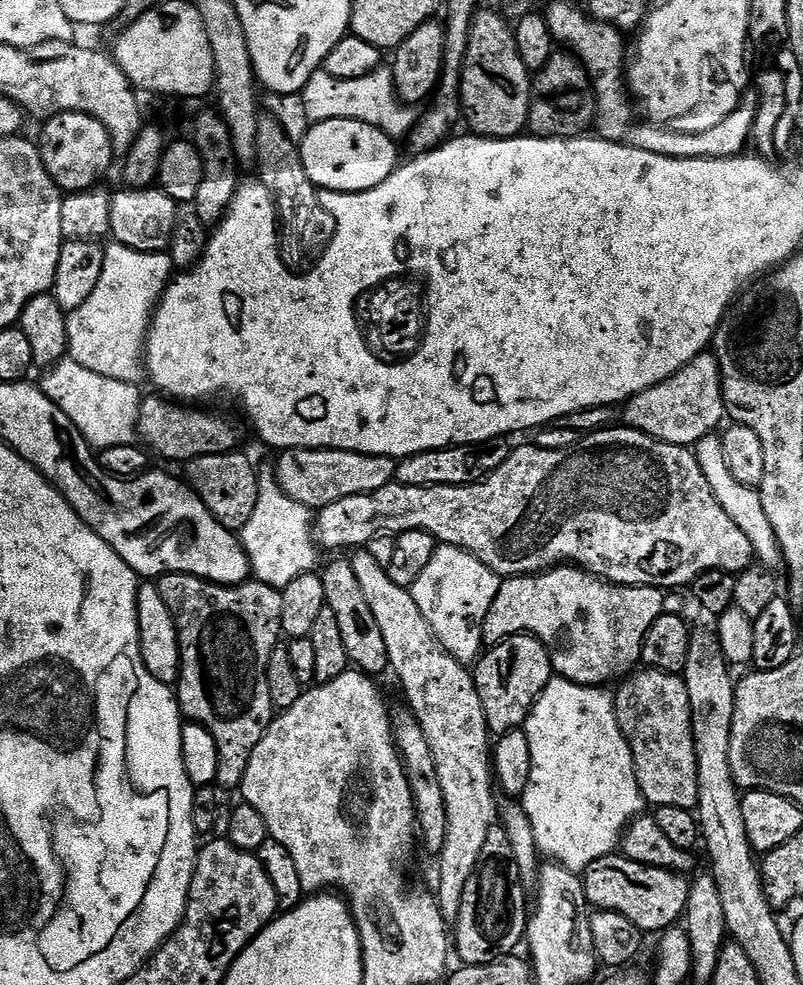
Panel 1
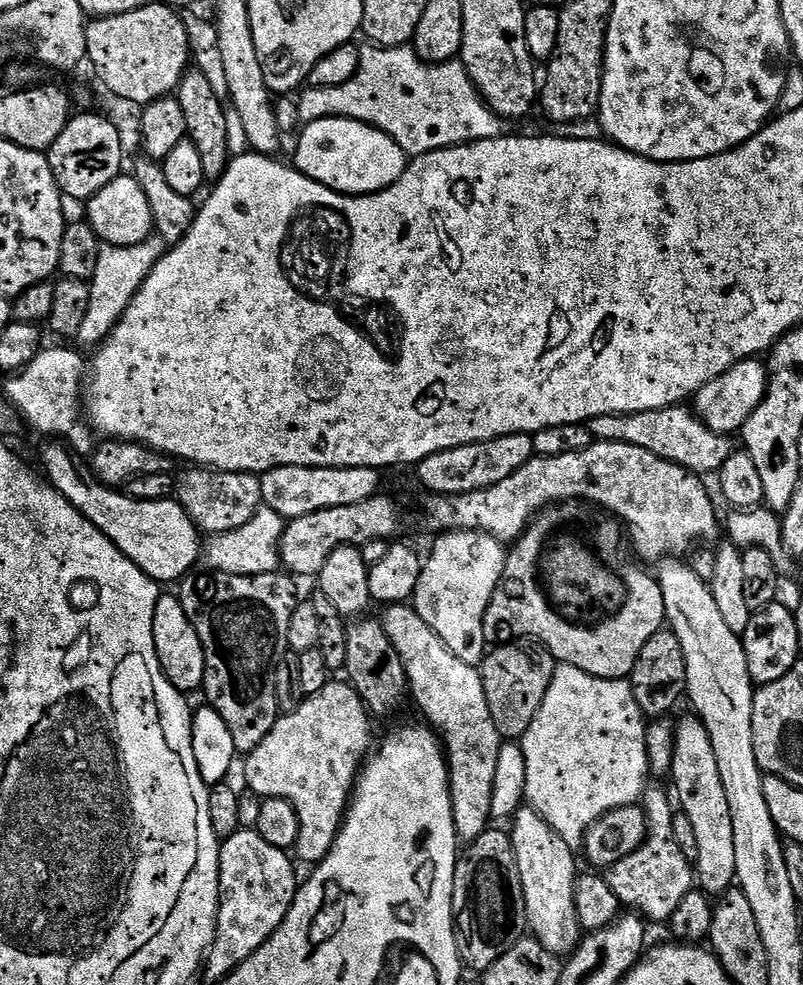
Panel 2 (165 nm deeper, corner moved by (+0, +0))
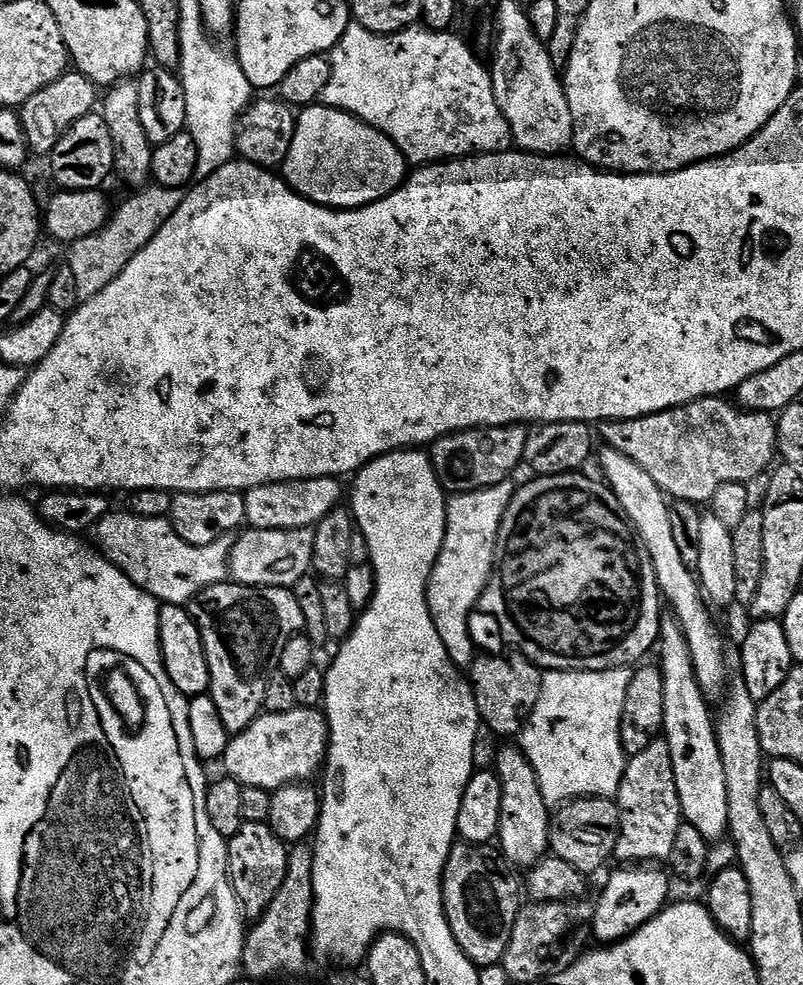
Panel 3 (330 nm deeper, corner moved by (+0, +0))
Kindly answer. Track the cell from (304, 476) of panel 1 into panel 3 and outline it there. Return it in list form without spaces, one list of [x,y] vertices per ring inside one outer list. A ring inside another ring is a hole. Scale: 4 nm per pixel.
[[[335,476],[310,478],[309,480],[287,480],[258,486],[244,493],[246,502],[246,524],[248,528],[258,530],[298,530],[299,528],[315,529],[316,523],[326,514],[341,507],[346,496],[344,488]]]

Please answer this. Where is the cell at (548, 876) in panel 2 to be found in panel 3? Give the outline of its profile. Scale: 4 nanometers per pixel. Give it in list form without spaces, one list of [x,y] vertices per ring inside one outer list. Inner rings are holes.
[[[519,746],[502,749],[496,756],[494,771],[502,784],[502,818],[498,847],[509,865],[521,868],[520,870],[533,868],[550,852],[548,846],[550,806],[542,798],[538,778]]]

